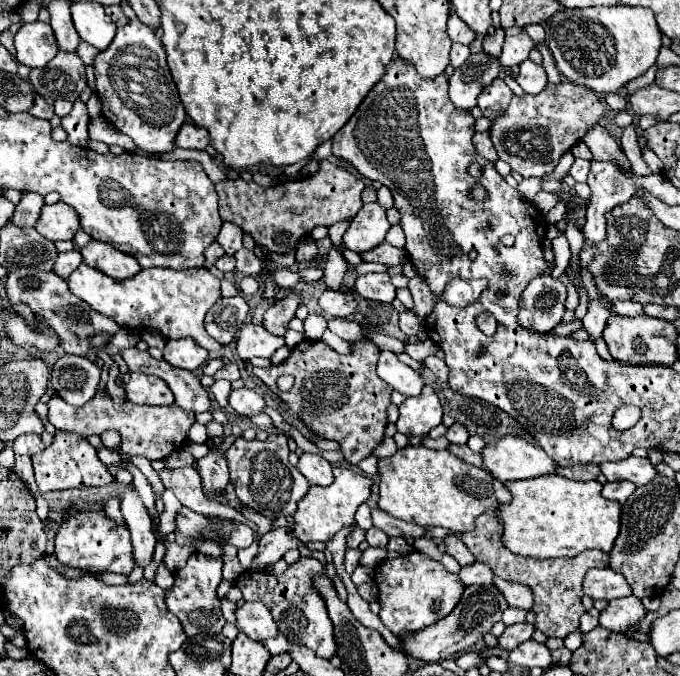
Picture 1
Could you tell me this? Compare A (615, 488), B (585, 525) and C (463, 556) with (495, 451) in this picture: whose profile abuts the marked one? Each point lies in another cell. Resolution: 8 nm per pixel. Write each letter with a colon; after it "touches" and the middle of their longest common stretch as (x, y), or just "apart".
A: apart
B: touches (529, 478)
C: apart

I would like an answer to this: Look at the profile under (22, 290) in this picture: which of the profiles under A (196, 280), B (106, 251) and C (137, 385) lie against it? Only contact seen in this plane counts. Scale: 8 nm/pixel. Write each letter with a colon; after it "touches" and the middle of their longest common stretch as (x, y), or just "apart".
A: touches (90, 306)
B: apart
C: apart

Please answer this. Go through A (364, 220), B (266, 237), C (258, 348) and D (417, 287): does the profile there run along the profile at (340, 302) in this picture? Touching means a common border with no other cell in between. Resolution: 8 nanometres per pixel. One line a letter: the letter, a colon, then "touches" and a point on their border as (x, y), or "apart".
A: apart
B: apart
C: apart
D: apart

